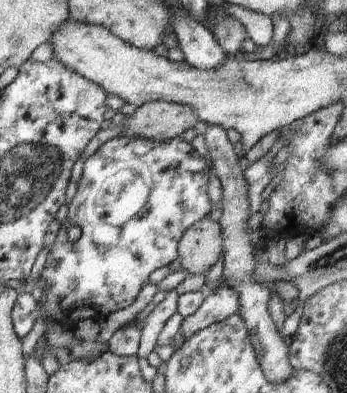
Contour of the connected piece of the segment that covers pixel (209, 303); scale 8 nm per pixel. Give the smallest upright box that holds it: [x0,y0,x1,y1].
[180,286,240,340]

